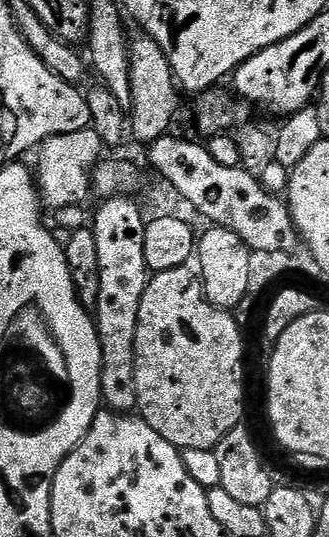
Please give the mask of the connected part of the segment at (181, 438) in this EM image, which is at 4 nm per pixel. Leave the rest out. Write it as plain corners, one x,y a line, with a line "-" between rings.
188,267
163,270
156,273
146,283
143,302
139,306
139,322
135,334
135,386
137,387
137,408
139,415
152,426
156,432
163,434
167,442
171,442
176,448
188,450
188,448
216,449
217,444
231,429
242,423
241,415
245,412
245,344
241,341
242,325
234,320
232,311
217,308
205,297
205,288
201,285
196,271
188,272

